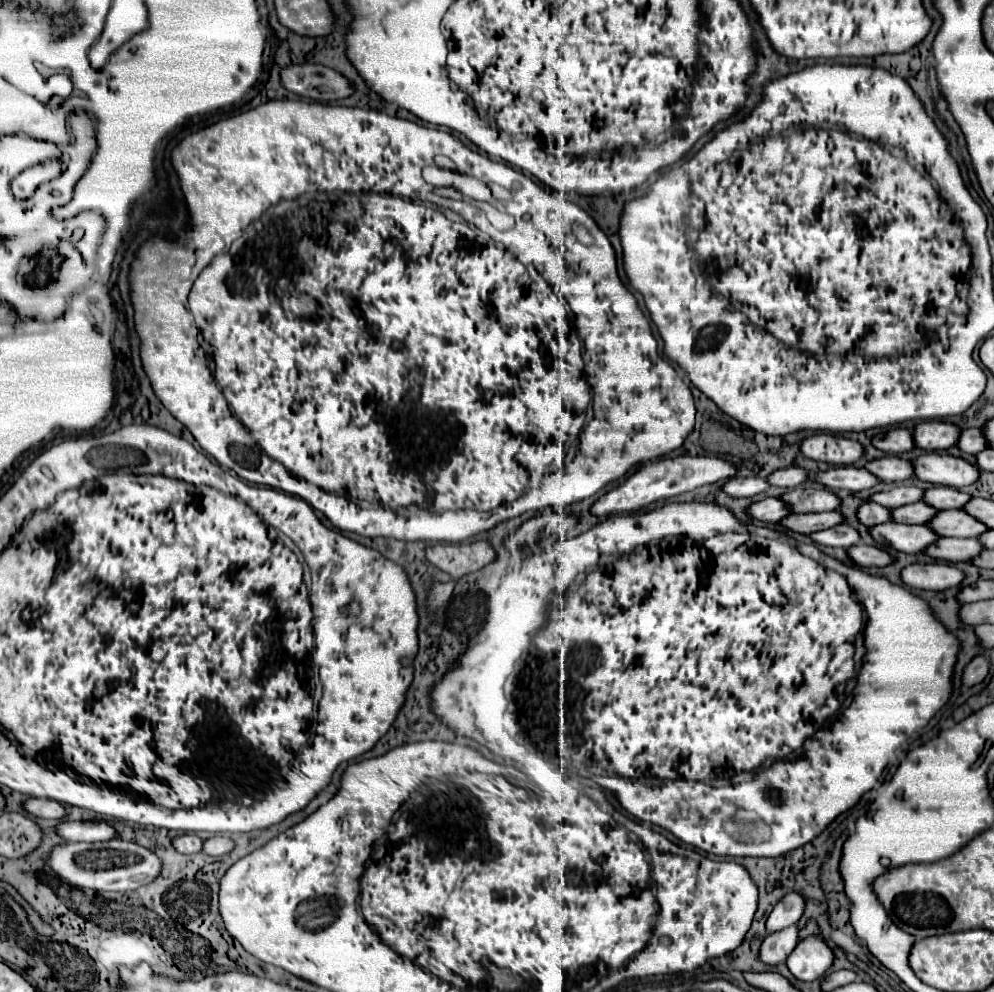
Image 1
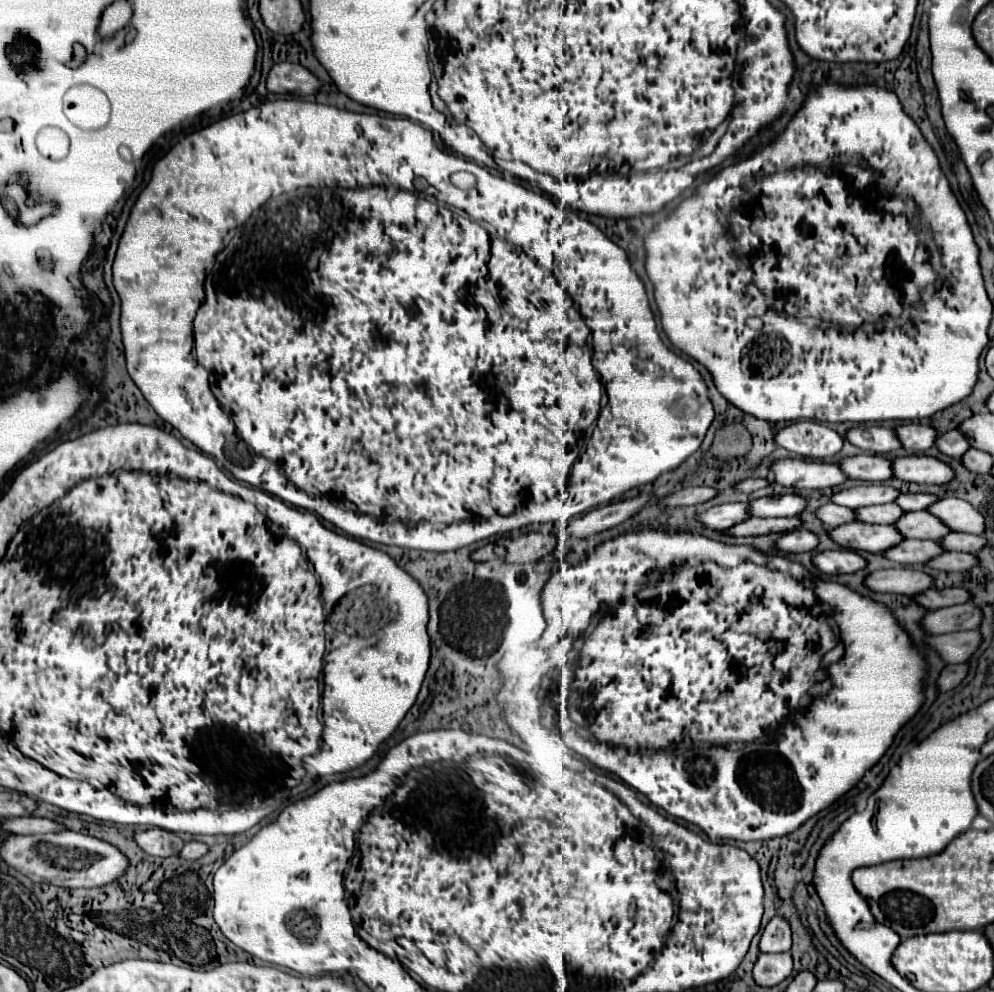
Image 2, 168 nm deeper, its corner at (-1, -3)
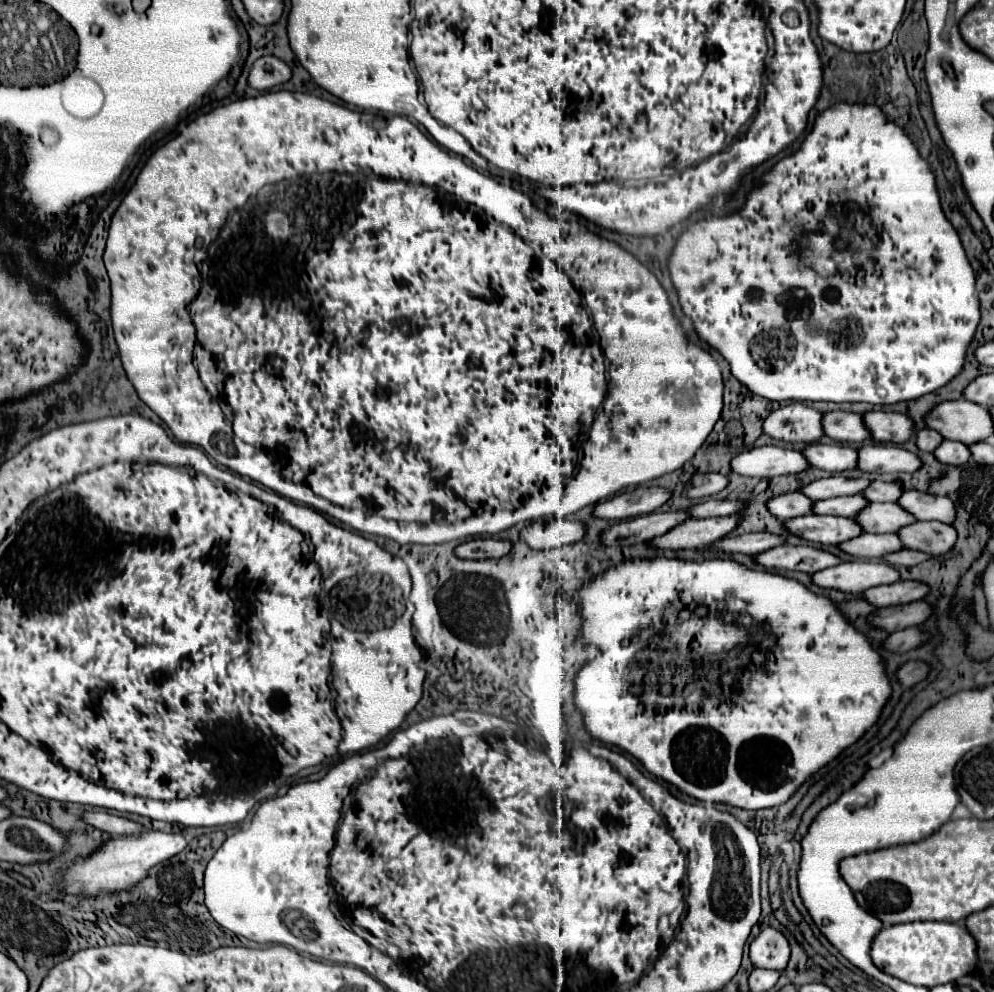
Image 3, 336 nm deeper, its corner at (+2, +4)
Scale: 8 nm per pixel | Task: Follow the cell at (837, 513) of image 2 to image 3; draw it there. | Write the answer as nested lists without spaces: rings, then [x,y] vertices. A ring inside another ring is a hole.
[[[789,492],[789,494],[777,496],[777,498],[769,500],[767,508],[769,508],[769,512],[773,512],[781,520],[789,520],[789,518],[795,518],[795,516],[813,514],[811,512],[813,502],[807,496],[803,496],[801,492]]]

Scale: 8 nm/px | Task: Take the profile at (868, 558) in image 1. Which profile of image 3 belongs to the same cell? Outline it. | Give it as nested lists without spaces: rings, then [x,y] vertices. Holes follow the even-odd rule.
[[[777,546],[763,554],[757,554],[755,560],[765,568],[783,568],[783,570],[801,570],[815,574],[823,568],[831,568],[841,564],[841,558],[815,548],[815,546]]]

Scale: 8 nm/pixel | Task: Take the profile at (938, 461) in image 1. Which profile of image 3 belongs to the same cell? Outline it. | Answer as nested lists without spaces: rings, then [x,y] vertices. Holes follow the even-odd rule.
[[[863,446],[859,450],[859,470],[864,473],[901,473],[913,474],[921,468],[917,454],[901,446]]]

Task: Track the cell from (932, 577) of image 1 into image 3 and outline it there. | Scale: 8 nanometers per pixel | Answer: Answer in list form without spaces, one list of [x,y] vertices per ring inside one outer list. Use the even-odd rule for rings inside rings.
[[[841,562],[839,566],[833,568],[825,568],[821,572],[813,574],[813,582],[821,588],[833,588],[833,590],[841,590],[841,592],[865,592],[867,588],[875,588],[875,586],[883,586],[883,584],[893,584],[901,580],[901,572],[897,568],[893,568],[887,562]]]

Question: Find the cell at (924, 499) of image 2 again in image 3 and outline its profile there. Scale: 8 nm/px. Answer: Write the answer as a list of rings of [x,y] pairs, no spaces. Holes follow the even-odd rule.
[[[871,482],[871,488],[865,490],[865,498],[873,502],[897,502],[903,494],[903,488],[897,482]]]

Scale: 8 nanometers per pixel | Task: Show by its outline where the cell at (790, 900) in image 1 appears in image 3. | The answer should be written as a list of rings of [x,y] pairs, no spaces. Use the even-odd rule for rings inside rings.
[[[765,926],[761,928],[759,936],[751,942],[749,956],[753,966],[785,970],[789,960],[789,942],[781,930]]]

